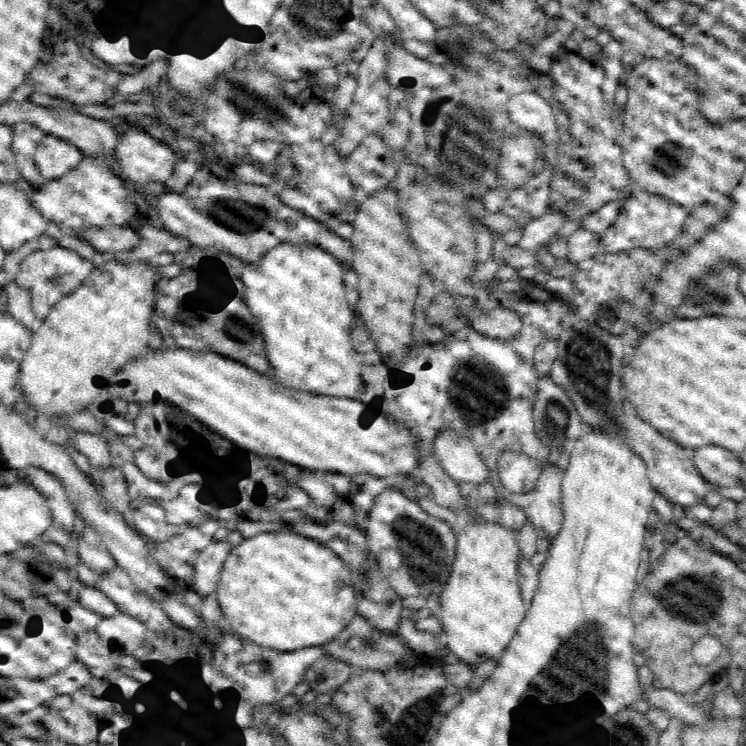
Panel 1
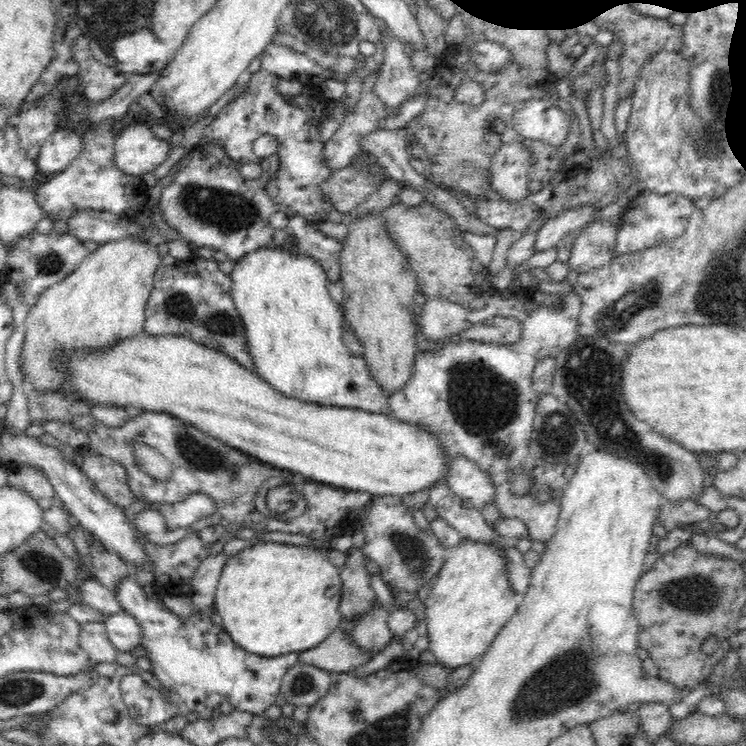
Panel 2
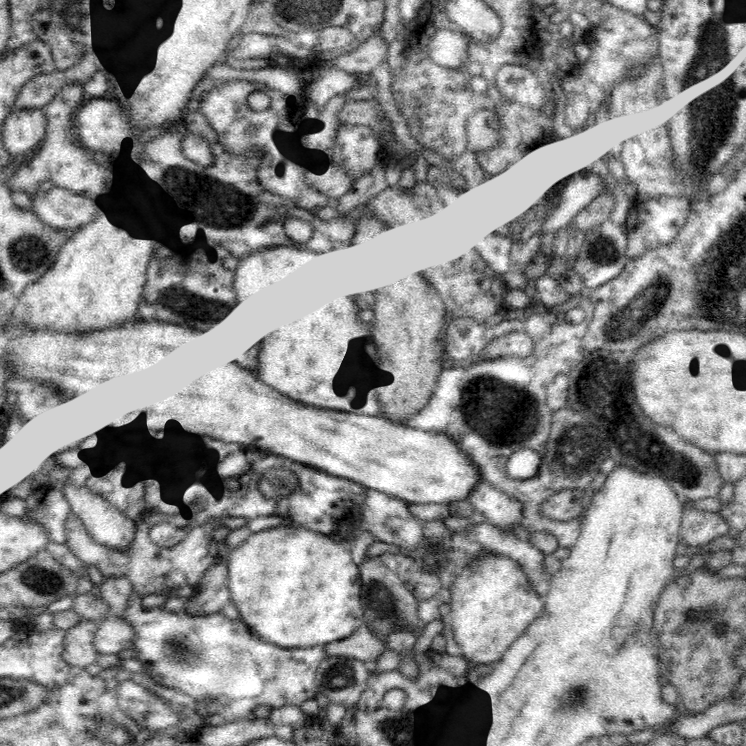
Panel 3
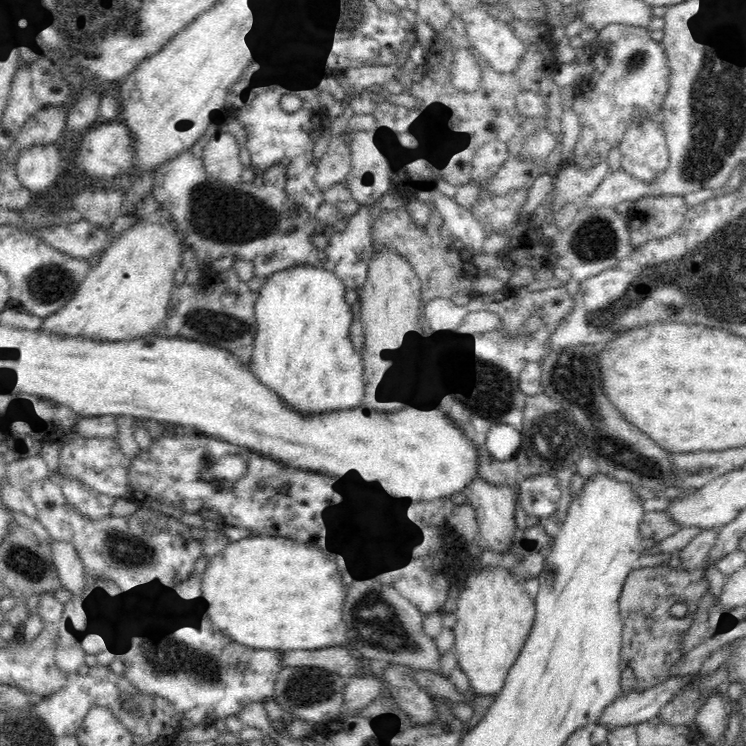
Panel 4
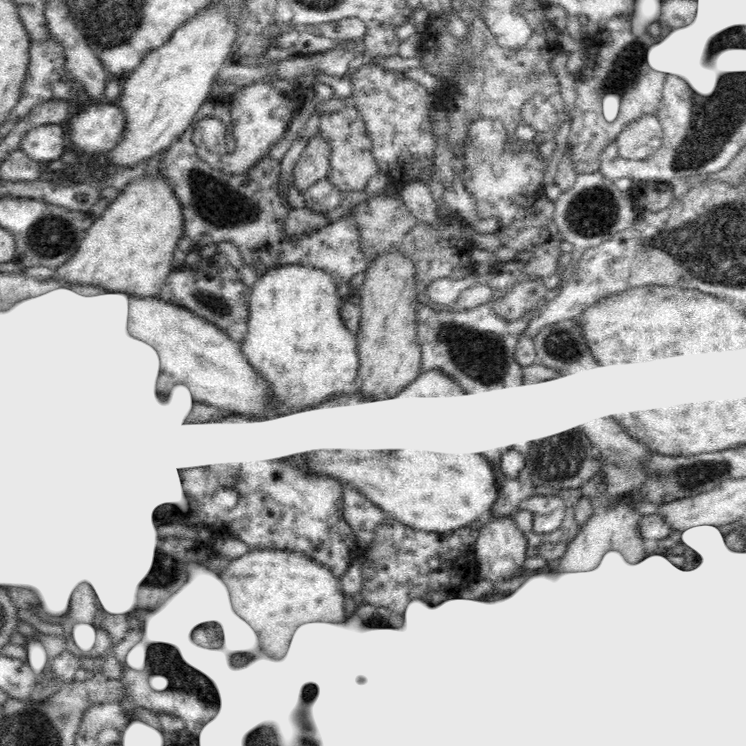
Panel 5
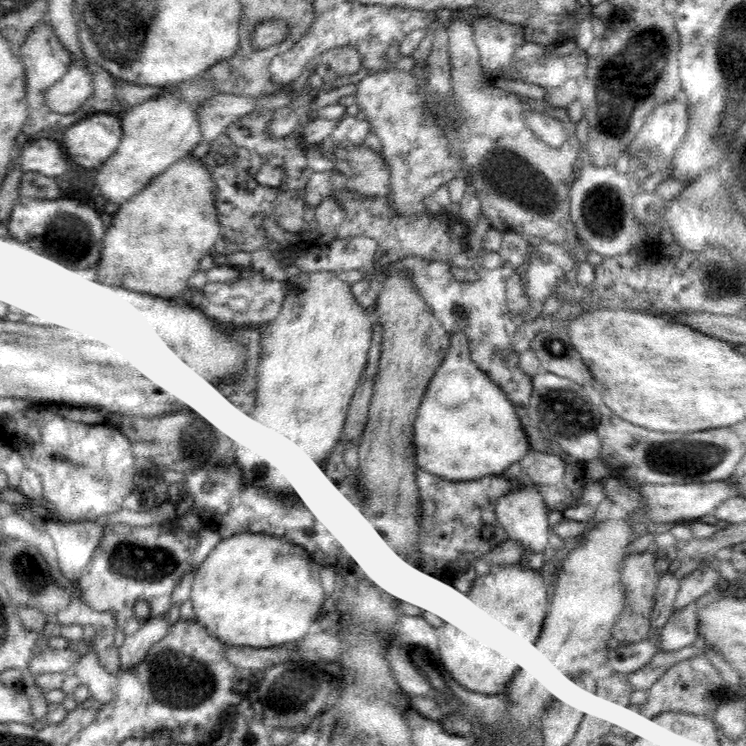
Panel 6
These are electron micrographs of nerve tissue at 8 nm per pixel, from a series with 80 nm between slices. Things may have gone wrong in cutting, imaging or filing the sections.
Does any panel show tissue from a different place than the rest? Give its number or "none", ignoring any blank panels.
none

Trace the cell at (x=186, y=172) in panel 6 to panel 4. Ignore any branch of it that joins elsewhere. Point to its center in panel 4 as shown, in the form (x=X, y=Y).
(x=123, y=299)

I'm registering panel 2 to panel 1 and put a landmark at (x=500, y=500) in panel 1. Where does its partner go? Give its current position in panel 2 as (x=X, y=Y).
(x=497, y=508)

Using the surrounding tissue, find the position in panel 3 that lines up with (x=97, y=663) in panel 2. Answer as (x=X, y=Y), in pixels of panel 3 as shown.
(x=86, y=669)

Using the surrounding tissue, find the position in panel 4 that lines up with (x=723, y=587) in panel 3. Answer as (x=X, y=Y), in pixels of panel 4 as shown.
(x=684, y=575)

